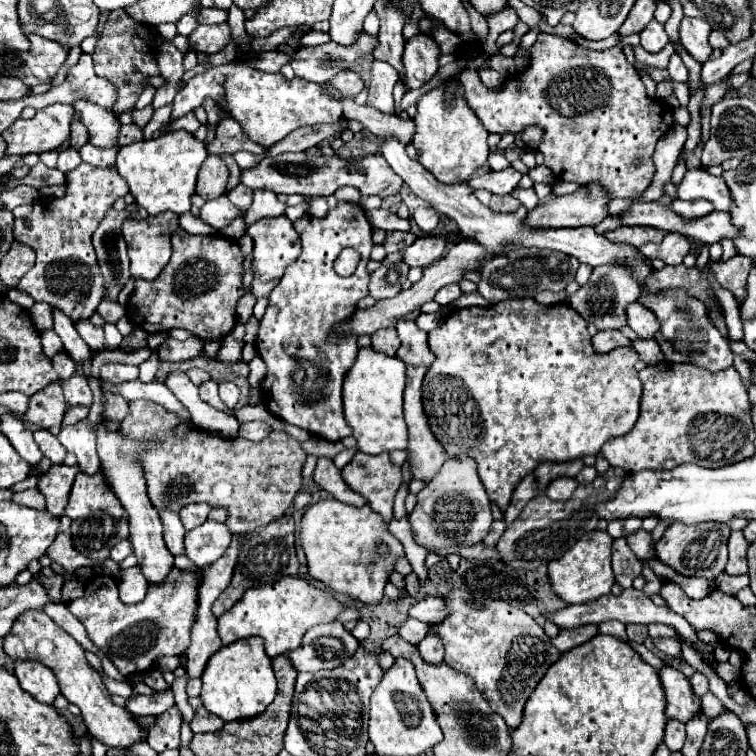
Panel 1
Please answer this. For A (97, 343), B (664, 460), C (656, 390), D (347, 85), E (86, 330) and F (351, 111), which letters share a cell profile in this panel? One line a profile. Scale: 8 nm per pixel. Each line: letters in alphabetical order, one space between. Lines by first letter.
A E
B C
D
F

